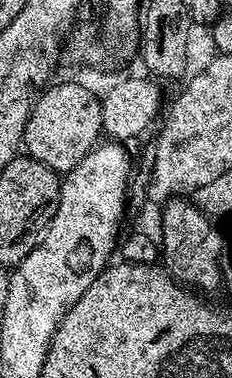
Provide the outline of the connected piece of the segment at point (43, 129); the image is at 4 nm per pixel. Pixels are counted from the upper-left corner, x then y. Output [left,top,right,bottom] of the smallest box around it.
[23,81,102,176]

